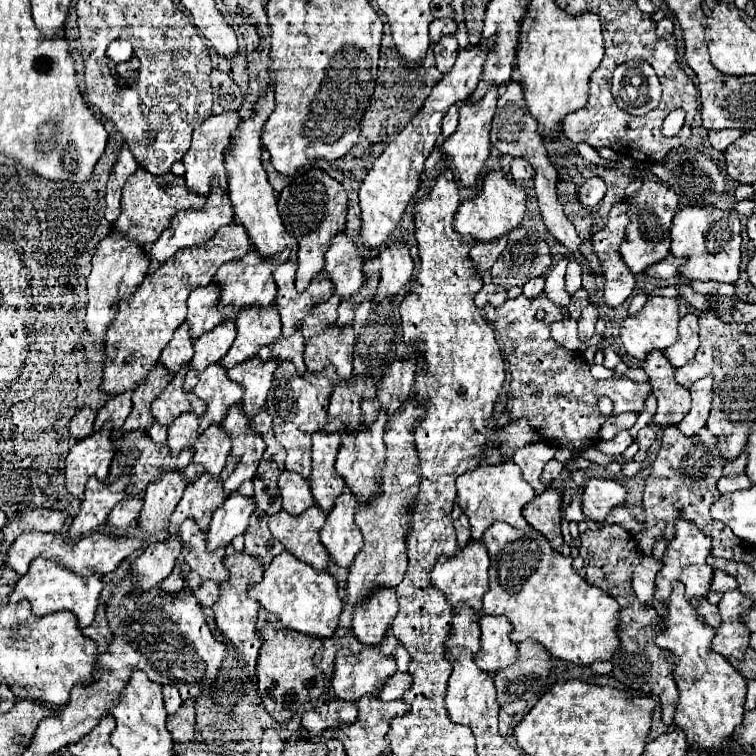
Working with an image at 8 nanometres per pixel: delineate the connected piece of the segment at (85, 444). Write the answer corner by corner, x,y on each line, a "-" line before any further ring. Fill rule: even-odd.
103,425
99,431
89,437
77,441
67,455
67,491
79,499
83,499
85,483
91,475
99,481
107,479
109,465
113,459
113,443
111,443
111,425

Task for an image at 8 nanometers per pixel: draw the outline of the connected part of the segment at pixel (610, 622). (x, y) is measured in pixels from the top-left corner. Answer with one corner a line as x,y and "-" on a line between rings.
495,523
483,535
491,555
489,591
483,597
485,615
505,615
511,625
511,641
533,639
553,657
575,665
609,661
619,649
619,605
595,585
589,585
571,567
573,557
553,549
547,537
535,529
521,531
507,523

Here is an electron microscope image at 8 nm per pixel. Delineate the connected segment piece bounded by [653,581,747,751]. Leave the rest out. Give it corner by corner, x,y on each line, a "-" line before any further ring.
673,581
673,591
667,603
667,611
663,617
659,617
661,627
659,633
655,633
653,643
665,651
669,651
673,655
673,675
675,675
675,683
679,689
679,703
675,709
675,725
681,727
687,735
689,745
697,745
701,749
713,751
719,749
723,743
729,741
733,729
743,721
743,703
745,703
745,679
741,677
741,673
737,669
733,669
727,659
723,659
719,653
715,653
711,649
711,641
715,637
715,629
709,627
697,613
695,607
689,605
689,601
685,599
685,587
681,581

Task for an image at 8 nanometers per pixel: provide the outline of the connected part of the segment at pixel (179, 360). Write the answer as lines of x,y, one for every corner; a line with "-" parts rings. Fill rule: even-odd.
185,321
169,341
169,345
161,353
161,363
169,373
177,373
183,365
193,359
193,339
189,337
189,323

